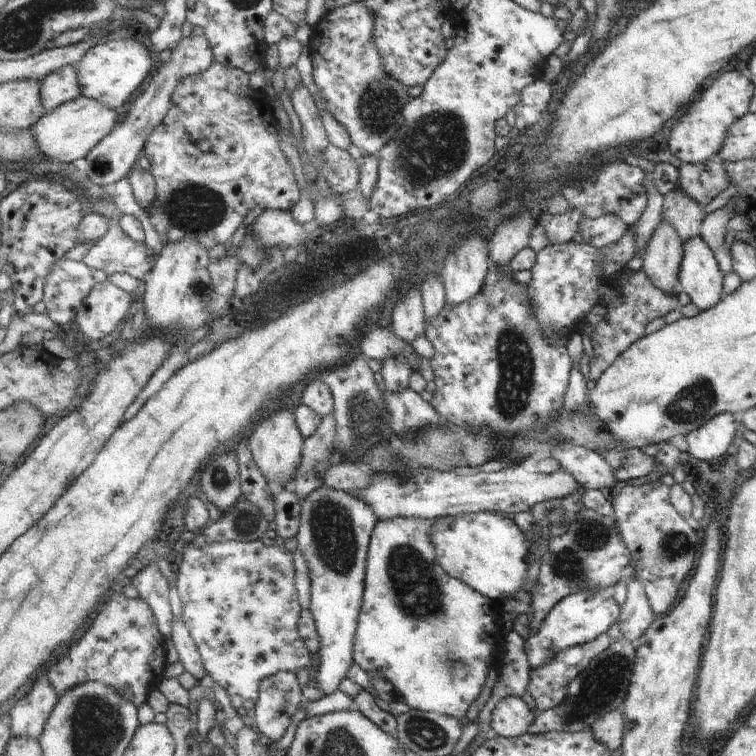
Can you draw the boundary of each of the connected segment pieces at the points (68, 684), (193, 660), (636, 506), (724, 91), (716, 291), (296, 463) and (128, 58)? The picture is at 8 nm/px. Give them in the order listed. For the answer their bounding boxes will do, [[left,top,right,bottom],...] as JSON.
[[47,593,167,707],[173,620,207,685],[611,481,697,617],[669,72,754,164],[679,236,723,311],[249,410,305,493],[76,34,153,110]]

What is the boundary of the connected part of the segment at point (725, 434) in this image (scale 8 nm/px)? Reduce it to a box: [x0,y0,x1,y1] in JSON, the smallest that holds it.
[685,412,734,460]

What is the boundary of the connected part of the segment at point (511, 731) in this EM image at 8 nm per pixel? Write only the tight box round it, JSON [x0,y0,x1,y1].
[490,696,538,738]

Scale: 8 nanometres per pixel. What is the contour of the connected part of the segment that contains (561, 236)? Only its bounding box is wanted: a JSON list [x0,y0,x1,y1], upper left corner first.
[543,208,584,245]

